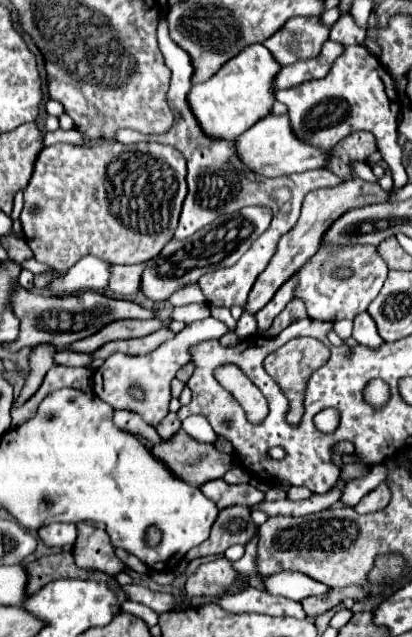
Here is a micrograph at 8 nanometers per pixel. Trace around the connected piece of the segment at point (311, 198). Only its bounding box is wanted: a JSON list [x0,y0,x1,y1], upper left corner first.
[244,179,394,315]

